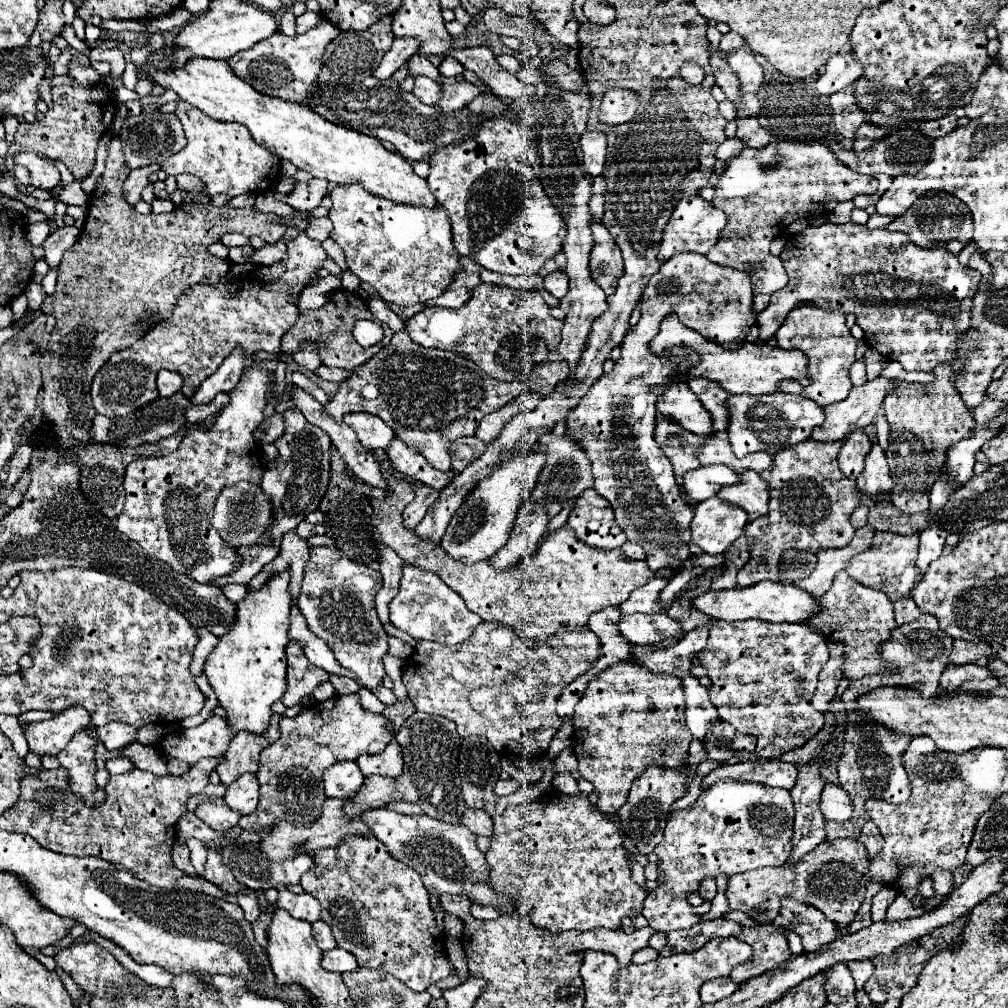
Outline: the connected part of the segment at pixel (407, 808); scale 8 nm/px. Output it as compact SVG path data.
M393 800L385 808L393 810L393 812L401 812L401 814L421 814L421 808L417 804L405 802L405 800Z

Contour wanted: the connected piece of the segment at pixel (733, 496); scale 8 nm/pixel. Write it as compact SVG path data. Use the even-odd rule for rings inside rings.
M743 472L741 484L725 486L717 494L719 498L741 506L749 514L749 522L769 512L769 484L757 472Z

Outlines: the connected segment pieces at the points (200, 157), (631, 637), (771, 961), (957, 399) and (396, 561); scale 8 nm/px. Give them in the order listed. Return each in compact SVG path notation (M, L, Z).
M183 100L177 102L175 114L183 122L187 146L161 166L161 170L167 176L177 176L183 172L195 174L205 182L205 190L209 196L215 196L221 192L229 196L253 194L253 192L261 194L277 184L281 158L273 156L267 148L261 148L259 144L255 144L245 126L221 124L219 120L213 120L213 118L201 118L201 112L197 112L197 108L191 108Z
M667 612L659 614L629 614L619 622L619 632L631 644L659 644L667 638L681 638L681 624L667 616Z
M753 920L753 924L755 926L741 924L741 932L737 934L739 940L747 942L753 948L753 956L745 964L737 964L737 968L733 968L733 972L729 974L729 978L737 986L753 976L759 976L771 968L781 966L793 956L785 934L787 928L775 926L769 920L765 924Z
M939 364L933 374L935 382L931 384L897 382L897 392L887 396L883 404L885 418L891 426L887 448L889 474L895 482L891 502L905 514L927 512L929 488L945 474L945 456L949 446L969 438L975 430L973 414L965 408L961 394L955 388L953 368L949 364Z
M377 540L377 548L379 548L379 572L383 576L383 586L375 596L375 608L377 608L379 620L389 622L389 602L399 592L403 560L381 540Z

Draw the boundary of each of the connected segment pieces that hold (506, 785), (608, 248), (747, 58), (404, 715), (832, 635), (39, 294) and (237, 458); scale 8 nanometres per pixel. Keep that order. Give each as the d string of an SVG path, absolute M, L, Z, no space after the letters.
M499 780L497 784L495 784L495 794L497 796L509 796L509 794L513 794L513 792L517 792L521 788L521 784L517 782L517 780Z
M591 220L591 232L593 252L589 256L589 272L593 280L603 288L603 292L609 296L615 292L617 280L623 272L621 250L601 220Z
M739 48L729 54L729 66L741 80L741 92L757 92L763 84L763 68L757 64L755 54L749 48Z
M407 698L407 702L395 702L393 706L387 706L381 716L385 716L391 724L389 724L389 732L393 732L393 736L399 732L399 728L405 724L405 720L415 712L413 702Z
M837 572L831 588L825 592L825 596L821 596L819 602L821 612L809 620L809 626L823 632L831 642L845 644L845 664L841 668L843 676L857 680L867 674L885 672L889 666L881 660L881 644L891 640L893 628L897 628L891 600L879 590L865 588L847 572Z
M29 284L29 288L25 290L25 294L27 294L27 298L29 298L29 308L27 308L27 312L29 314L37 314L39 312L39 306L43 304L43 298L45 298L45 292L41 290L41 284Z
M249 368L237 388L231 392L231 402L219 412L213 430L201 430L193 428L185 434L181 446L165 456L159 458L137 458L129 464L125 470L125 508L117 516L117 530L125 534L129 540L137 542L145 552L155 556L157 560L163 560L177 572L191 576L197 582L207 584L213 578L231 574L239 562L237 552L229 548L229 544L217 534L217 530L211 528L211 516L213 516L213 504L217 494L225 486L233 486L239 480L249 480L251 484L259 484L263 476L263 464L261 464L261 448L253 438L253 430L263 420L263 408L267 404L267 394L271 392L271 380L267 370L263 368Z

